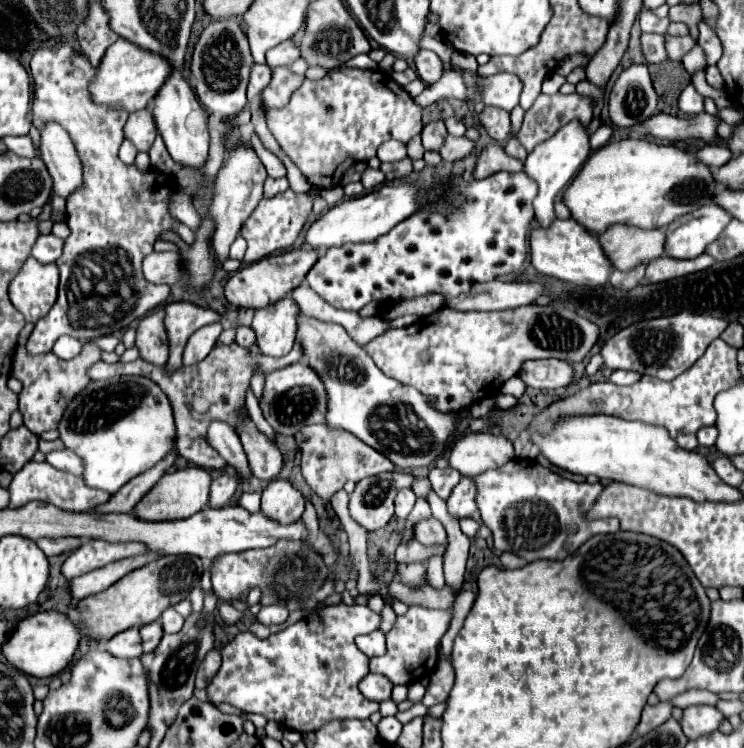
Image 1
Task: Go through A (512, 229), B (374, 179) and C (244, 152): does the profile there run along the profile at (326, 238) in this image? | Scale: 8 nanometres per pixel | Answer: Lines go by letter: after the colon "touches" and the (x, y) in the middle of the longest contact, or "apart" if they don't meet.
A: touches (371, 240)
B: touches (375, 188)
C: apart

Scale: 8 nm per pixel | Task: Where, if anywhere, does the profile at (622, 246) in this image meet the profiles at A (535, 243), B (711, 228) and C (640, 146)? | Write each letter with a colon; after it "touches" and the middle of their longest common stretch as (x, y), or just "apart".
A: touches (604, 254)
B: touches (663, 242)
C: touches (630, 226)

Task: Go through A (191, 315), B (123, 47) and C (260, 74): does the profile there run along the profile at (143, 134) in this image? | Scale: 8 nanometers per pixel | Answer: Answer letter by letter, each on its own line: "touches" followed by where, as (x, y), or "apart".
A: apart
B: touches (139, 109)
C: apart

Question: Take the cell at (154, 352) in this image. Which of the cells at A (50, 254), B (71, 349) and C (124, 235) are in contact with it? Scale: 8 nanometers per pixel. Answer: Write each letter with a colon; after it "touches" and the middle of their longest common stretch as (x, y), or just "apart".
A: apart
B: apart
C: touches (146, 314)

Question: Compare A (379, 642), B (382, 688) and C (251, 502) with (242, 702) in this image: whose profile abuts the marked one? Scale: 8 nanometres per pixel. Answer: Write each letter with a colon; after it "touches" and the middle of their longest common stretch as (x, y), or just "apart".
A: touches (357, 645)
B: touches (362, 693)
C: apart

